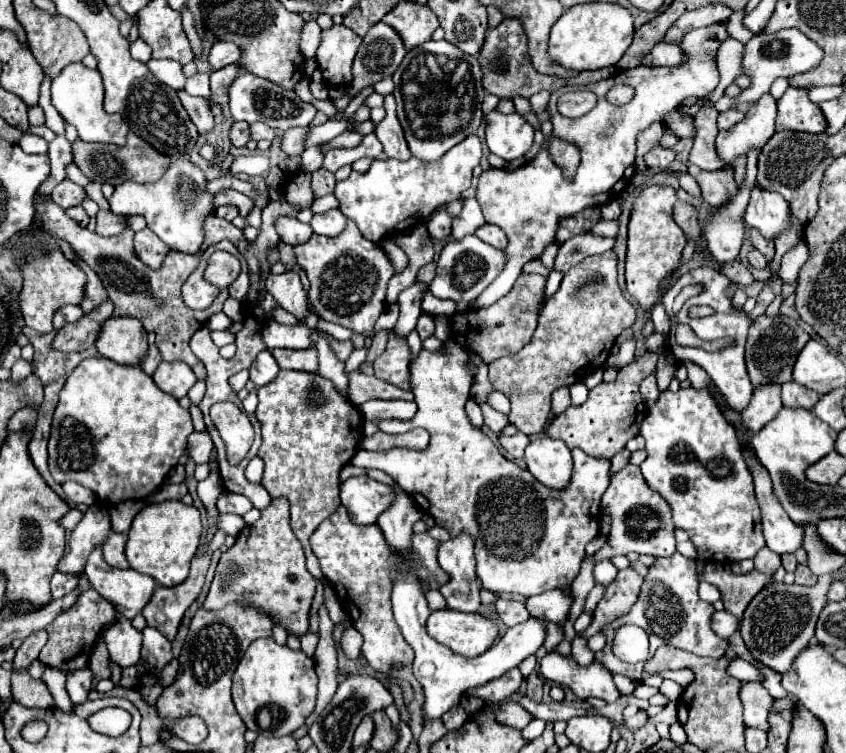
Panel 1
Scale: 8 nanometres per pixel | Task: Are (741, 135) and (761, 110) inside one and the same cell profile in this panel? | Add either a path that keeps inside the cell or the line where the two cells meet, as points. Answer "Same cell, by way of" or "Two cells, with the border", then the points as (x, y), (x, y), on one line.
Same cell, by way of (753, 123)

